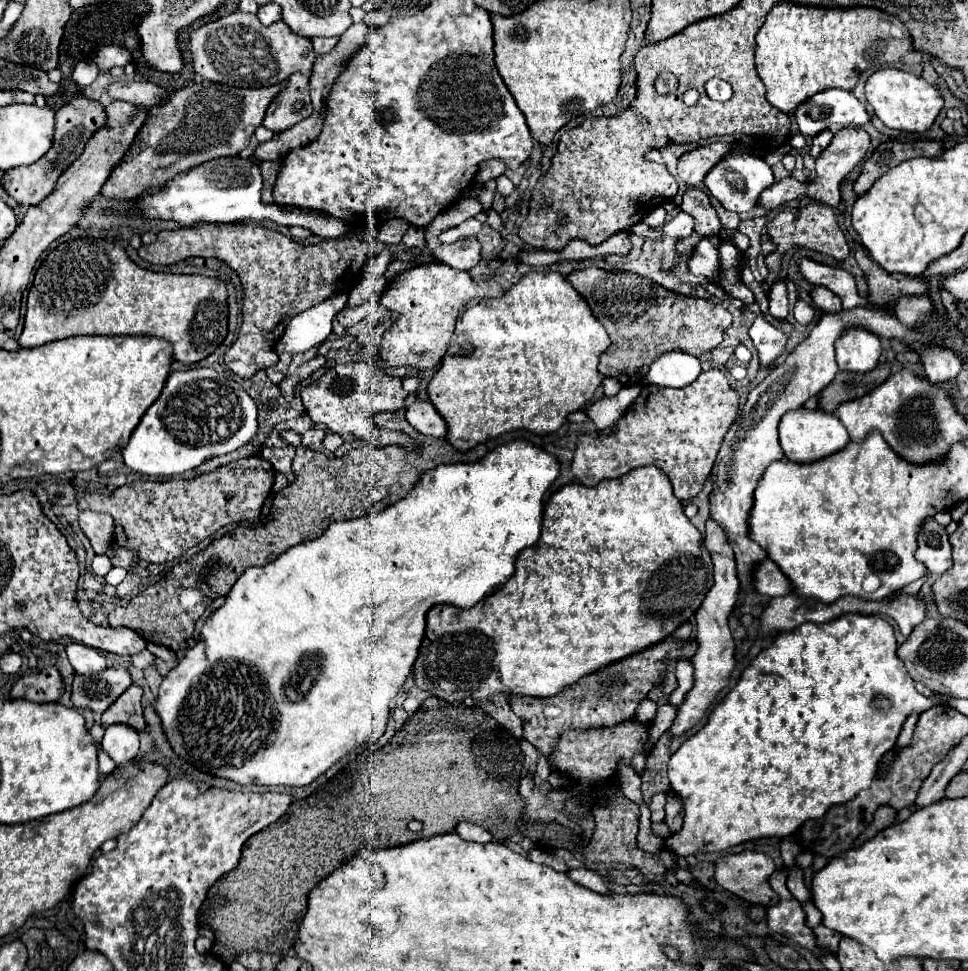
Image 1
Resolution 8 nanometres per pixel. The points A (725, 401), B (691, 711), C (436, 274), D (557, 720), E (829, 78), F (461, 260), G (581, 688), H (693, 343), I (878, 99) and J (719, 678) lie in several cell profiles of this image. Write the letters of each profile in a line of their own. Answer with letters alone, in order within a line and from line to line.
A
B J
C
D G
E
F
H
I

